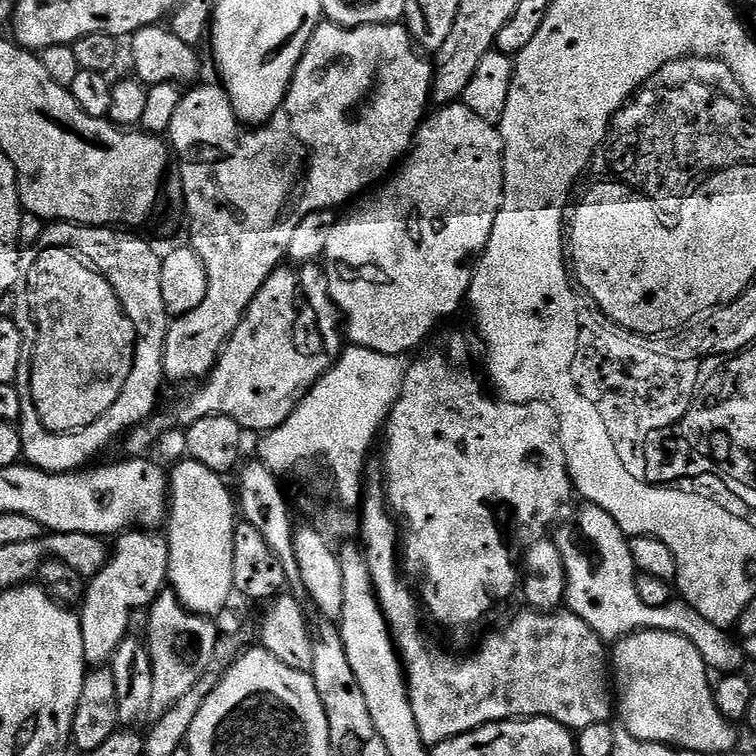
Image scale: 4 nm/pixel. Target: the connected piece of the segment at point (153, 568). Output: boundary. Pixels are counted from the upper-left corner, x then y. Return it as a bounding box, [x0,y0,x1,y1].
[78,530,170,665]

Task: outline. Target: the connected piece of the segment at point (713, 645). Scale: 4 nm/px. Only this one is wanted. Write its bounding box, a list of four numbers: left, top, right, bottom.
[554,503,744,673]

